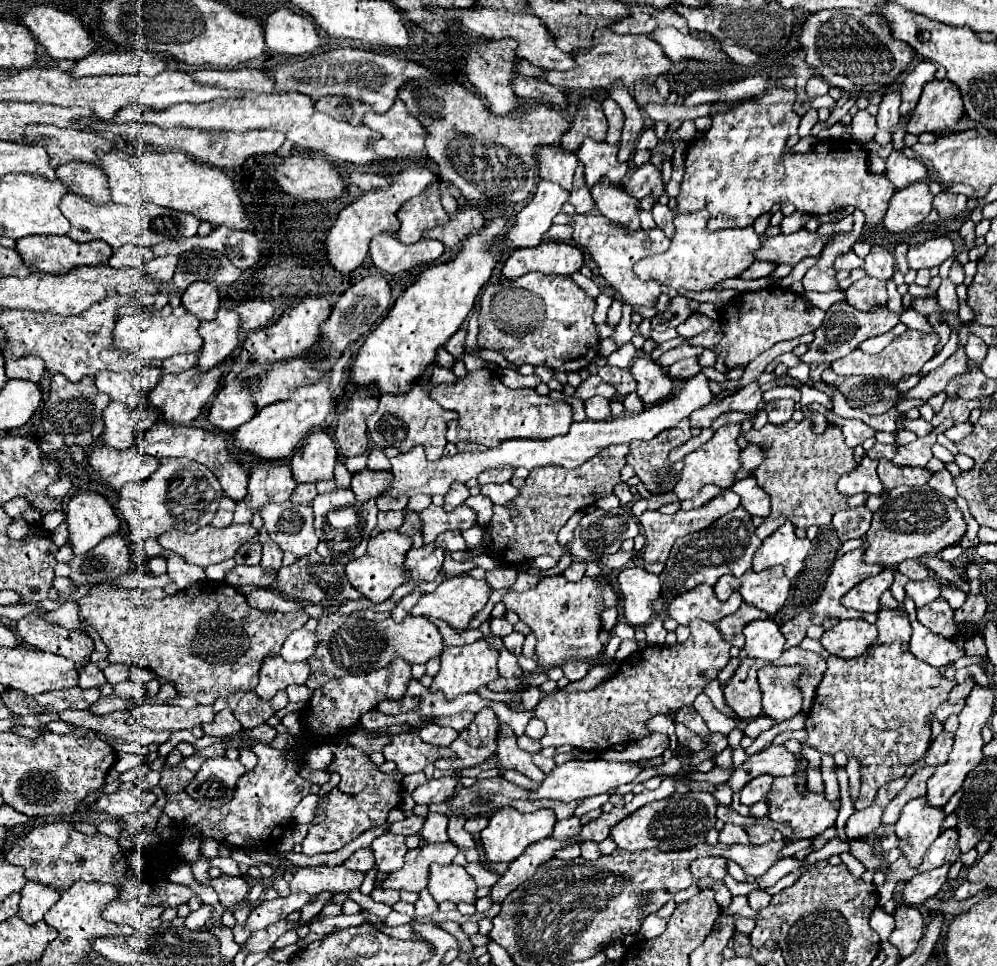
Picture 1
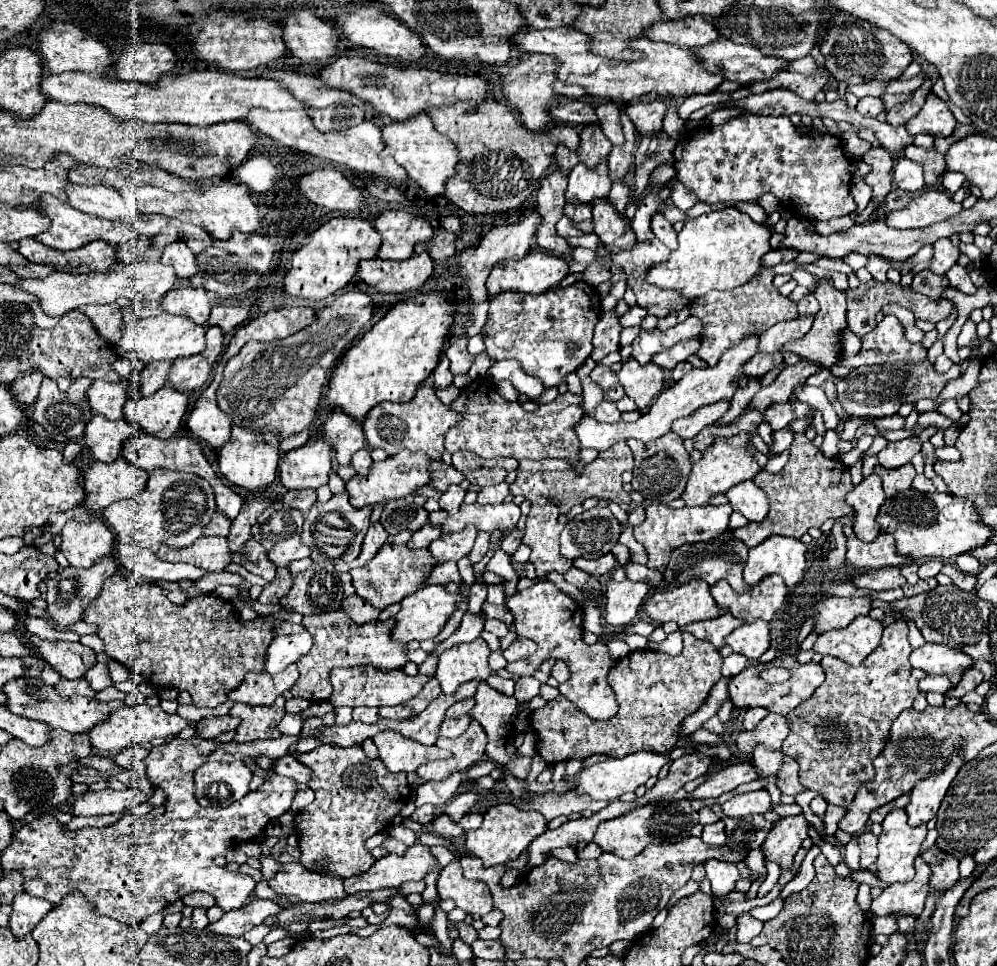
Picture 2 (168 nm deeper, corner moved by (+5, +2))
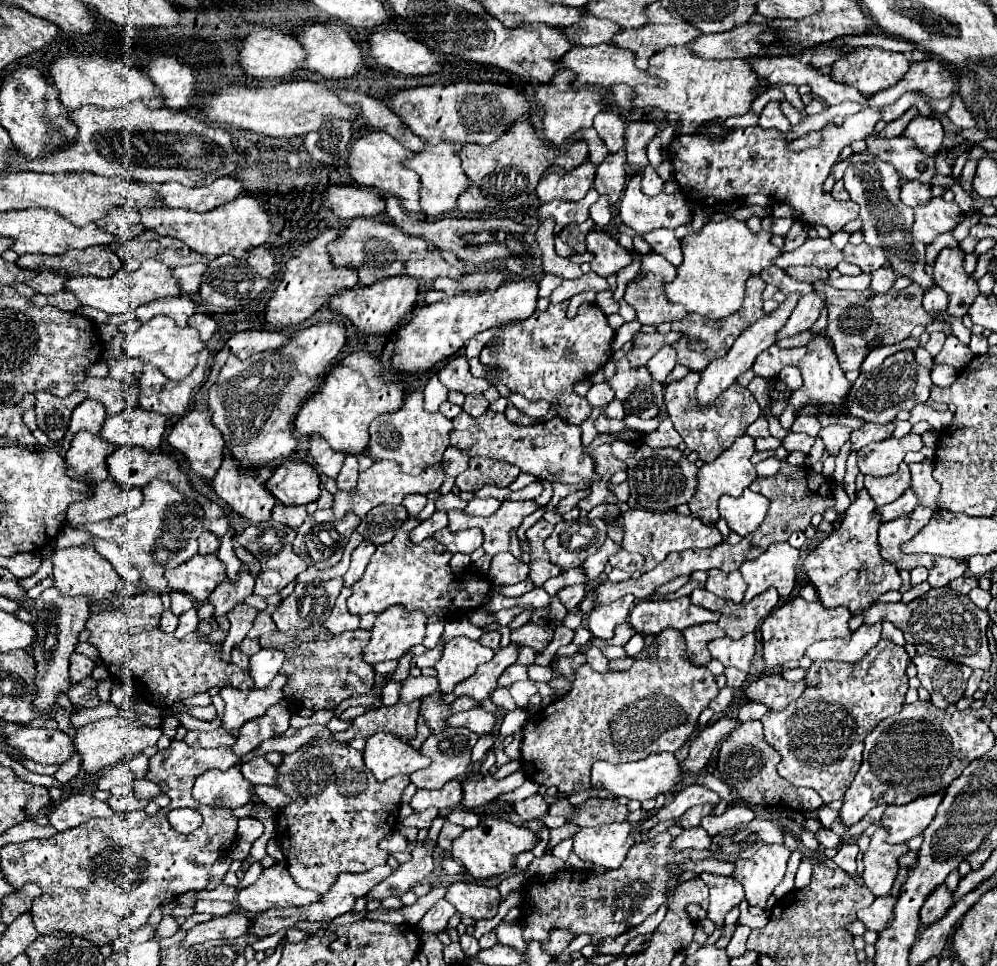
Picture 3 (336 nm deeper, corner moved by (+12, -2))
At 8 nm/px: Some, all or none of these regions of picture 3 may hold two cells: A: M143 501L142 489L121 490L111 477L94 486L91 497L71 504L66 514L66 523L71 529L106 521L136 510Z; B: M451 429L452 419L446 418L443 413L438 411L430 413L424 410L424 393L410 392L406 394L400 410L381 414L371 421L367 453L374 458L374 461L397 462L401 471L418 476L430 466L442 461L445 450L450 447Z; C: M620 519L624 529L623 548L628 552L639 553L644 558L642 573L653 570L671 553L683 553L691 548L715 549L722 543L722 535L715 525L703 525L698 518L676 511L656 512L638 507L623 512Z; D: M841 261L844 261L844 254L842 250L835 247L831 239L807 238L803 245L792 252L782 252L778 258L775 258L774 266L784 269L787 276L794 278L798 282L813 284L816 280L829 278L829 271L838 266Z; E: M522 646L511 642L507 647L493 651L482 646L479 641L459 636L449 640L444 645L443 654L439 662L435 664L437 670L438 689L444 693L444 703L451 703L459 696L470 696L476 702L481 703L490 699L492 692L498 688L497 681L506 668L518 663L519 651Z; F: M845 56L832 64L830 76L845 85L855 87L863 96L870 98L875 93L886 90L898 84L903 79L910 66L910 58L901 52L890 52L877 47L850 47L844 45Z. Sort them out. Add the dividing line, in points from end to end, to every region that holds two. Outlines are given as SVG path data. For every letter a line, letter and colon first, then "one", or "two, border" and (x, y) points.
A: one
B: one
C: one
D: two, border (784, 269), (794, 265), (810, 264), (828, 271)
E: two, border (496, 651), (490, 659), (480, 664), (471, 675), (463, 679), (451, 691), (444, 694)
F: one

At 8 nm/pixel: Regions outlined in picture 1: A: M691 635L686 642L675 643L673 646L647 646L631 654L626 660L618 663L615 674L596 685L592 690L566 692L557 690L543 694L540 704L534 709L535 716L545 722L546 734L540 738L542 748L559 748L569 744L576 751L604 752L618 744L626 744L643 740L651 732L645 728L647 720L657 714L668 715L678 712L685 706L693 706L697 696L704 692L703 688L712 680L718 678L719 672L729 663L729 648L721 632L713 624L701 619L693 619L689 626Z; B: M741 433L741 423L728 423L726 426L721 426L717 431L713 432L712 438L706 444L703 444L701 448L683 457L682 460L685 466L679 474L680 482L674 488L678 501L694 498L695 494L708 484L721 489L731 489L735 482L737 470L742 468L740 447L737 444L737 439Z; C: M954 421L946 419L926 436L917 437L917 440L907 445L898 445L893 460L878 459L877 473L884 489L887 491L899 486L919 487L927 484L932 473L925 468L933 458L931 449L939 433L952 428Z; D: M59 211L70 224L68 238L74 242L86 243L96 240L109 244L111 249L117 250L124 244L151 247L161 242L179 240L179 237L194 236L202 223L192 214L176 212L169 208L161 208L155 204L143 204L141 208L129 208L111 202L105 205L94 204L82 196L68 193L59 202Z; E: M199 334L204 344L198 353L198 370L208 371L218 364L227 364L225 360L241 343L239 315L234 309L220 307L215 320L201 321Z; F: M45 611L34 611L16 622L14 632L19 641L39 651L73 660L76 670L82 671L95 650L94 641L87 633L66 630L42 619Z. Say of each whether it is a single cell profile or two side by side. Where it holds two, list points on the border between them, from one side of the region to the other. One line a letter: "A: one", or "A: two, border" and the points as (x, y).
A: one
B: one
C: two, border (889, 461), (897, 465), (924, 467)
D: one
E: one
F: one

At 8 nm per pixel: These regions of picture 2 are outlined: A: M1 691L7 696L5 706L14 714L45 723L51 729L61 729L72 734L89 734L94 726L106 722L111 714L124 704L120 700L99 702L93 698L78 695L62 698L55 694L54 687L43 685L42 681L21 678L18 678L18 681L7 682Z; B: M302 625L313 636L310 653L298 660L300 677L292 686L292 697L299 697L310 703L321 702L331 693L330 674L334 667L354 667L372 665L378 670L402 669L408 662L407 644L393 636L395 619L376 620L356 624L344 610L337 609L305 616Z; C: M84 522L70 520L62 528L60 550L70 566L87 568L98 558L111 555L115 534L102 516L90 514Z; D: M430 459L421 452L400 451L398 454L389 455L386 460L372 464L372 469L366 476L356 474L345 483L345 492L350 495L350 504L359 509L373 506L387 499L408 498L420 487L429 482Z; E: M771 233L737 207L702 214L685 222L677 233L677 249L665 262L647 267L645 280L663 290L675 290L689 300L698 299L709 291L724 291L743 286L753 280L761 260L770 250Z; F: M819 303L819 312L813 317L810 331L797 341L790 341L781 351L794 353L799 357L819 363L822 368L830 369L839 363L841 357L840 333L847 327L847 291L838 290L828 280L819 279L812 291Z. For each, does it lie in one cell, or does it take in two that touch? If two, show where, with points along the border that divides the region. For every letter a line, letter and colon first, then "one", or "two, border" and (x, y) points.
A: one
B: one
C: one
D: one
E: one
F: one

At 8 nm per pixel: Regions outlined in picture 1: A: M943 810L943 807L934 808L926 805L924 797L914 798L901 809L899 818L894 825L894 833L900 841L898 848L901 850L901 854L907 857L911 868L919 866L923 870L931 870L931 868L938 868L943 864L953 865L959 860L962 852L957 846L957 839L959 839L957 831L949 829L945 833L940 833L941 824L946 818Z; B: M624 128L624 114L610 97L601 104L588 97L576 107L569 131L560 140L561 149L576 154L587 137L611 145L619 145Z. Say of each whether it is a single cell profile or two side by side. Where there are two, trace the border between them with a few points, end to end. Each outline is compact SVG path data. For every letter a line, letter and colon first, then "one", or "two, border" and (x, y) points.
A: two, border (940, 833), (926, 849), (919, 866)
B: two, border (602, 104), (601, 109), (607, 123), (606, 140)

